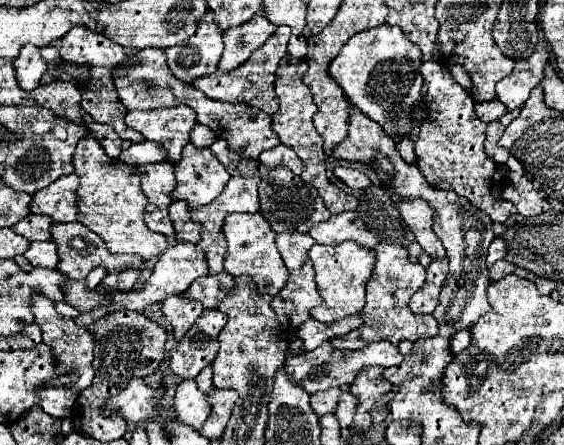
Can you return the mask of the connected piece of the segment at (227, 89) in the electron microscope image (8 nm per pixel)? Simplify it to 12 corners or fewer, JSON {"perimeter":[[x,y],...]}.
{"perimeter":[[279,25],[243,65],[191,85],[217,101],[279,109],[275,71],[291,29]]}

